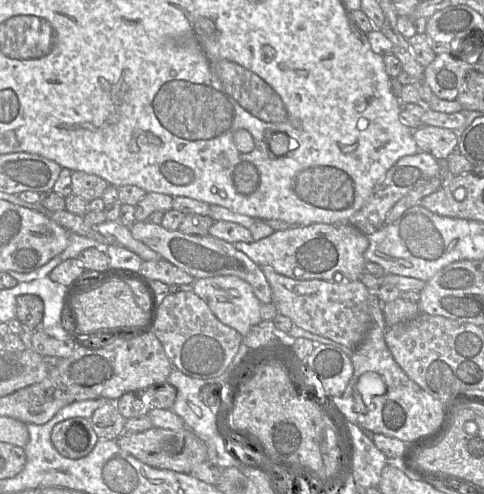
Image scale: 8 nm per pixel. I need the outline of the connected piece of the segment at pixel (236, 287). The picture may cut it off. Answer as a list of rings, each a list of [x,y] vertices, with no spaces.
[[[237,276],[195,279],[193,292],[206,302],[220,322],[242,336],[262,321],[262,303],[254,295],[251,285]]]

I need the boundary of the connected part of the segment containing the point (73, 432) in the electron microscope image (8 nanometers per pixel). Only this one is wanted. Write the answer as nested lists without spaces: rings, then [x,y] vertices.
[[[75,417],[57,423],[52,429],[51,441],[62,456],[79,459],[92,451],[98,436],[90,419]]]

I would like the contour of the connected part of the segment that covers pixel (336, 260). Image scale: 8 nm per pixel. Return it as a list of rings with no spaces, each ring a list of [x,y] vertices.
[[[314,223],[274,231],[252,243],[236,242],[234,247],[246,254],[259,267],[271,266],[277,273],[295,279],[323,281],[356,281],[365,271],[364,252],[369,238],[350,223]]]

